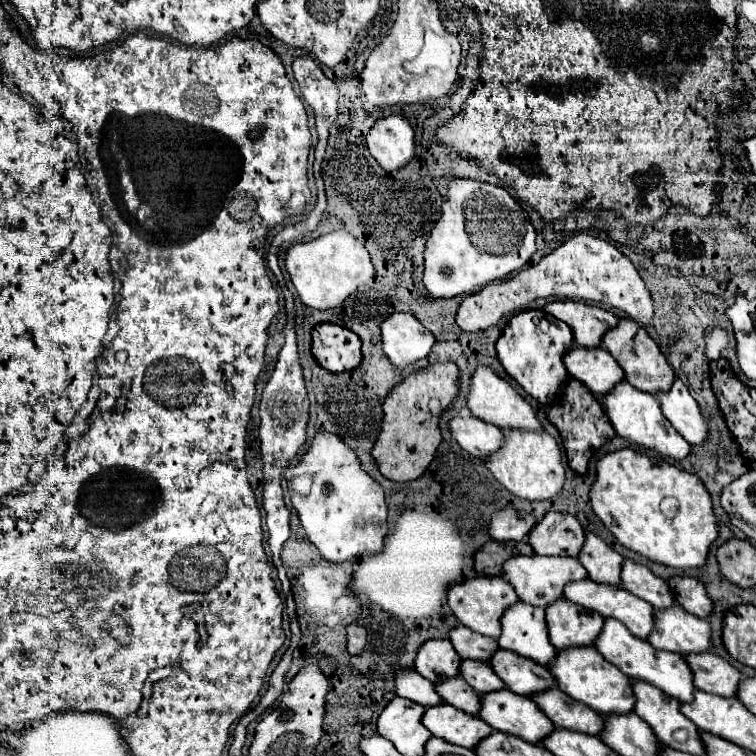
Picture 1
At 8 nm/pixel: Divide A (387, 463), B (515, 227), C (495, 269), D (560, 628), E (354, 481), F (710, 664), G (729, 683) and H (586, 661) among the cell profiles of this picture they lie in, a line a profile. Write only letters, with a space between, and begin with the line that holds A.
A
B C
D
E
F G
H

